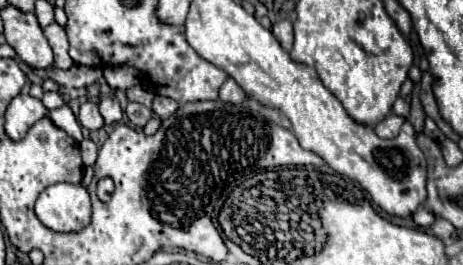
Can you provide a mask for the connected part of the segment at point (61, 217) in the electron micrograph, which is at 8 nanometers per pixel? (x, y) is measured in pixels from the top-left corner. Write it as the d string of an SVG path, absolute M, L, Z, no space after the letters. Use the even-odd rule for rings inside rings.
M52 184L38 196L36 216L54 232L80 232L92 218L90 194L84 184Z

